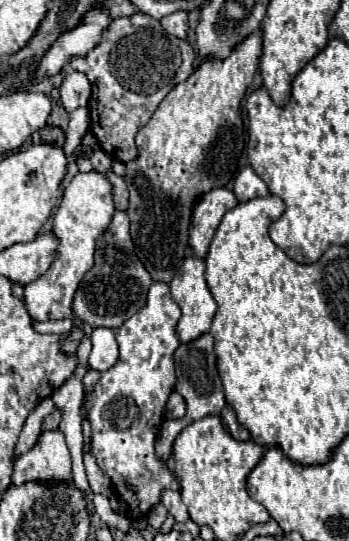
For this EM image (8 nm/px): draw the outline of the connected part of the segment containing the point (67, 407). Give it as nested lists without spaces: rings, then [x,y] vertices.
[[[85,336],[85,338],[81,340],[79,348],[77,348],[79,364],[77,364],[73,376],[71,376],[69,380],[65,380],[63,386],[59,386],[51,398],[53,398],[55,406],[63,412],[61,432],[65,434],[65,440],[67,440],[67,446],[69,446],[69,452],[71,452],[71,460],[73,460],[73,484],[75,484],[77,490],[83,492],[85,504],[87,504],[87,512],[93,514],[93,512],[95,512],[95,508],[93,508],[93,492],[91,492],[89,482],[87,482],[87,476],[85,476],[85,466],[83,466],[83,434],[81,434],[81,422],[83,422],[83,418],[81,418],[81,400],[83,400],[83,394],[85,394],[85,390],[83,390],[83,376],[85,376],[85,372],[87,372],[89,352],[91,352],[91,340],[89,340],[89,336]]]

